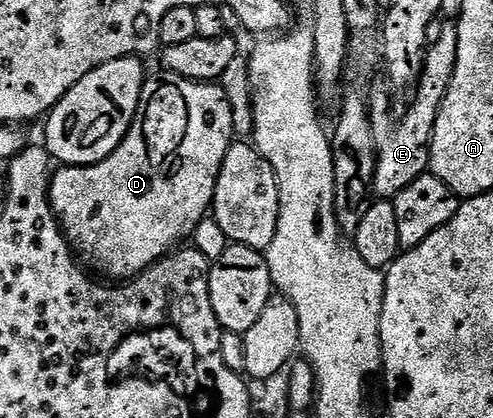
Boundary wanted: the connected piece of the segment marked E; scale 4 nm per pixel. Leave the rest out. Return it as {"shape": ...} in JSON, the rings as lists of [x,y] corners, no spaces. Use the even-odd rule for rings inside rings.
{"shape":[[[443,24],[439,37],[428,47],[423,58],[423,71],[419,74],[417,87],[414,89],[415,101],[411,109],[404,114],[403,120],[391,120],[387,113],[387,100],[379,96],[369,104],[373,138],[375,139],[375,183],[373,192],[379,198],[393,198],[409,186],[418,176],[428,171],[431,162],[431,139],[433,126],[437,122],[437,114],[445,94],[449,90],[449,82],[453,78],[453,70],[457,62],[457,30],[455,24]]]}

